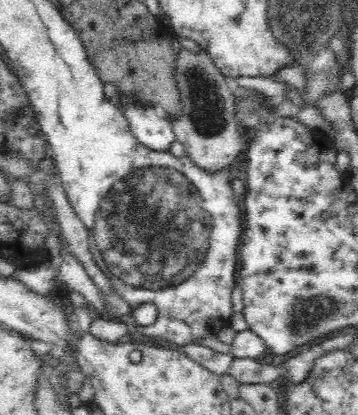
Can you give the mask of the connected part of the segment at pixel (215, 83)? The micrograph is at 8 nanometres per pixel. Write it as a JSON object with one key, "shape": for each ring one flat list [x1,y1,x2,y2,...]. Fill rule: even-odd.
{"shape":[[179,46,176,52,174,79,177,81,181,93,182,109,174,119,170,119,175,139,185,145,186,155,199,168,210,172,225,168,236,159,236,156,244,147,244,142,239,133,241,128,236,119,236,99,233,96,233,83,222,74,206,50,196,53]]}

